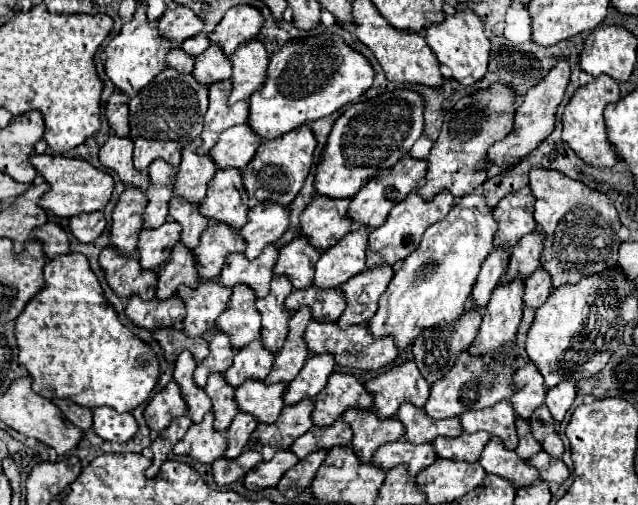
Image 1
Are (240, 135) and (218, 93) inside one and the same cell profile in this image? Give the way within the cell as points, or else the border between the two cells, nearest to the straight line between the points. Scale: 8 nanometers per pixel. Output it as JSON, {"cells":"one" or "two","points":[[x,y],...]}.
{"cells":"two","points":[[209,155],[219,136],[225,130],[235,127],[237,124],[248,122]]}

